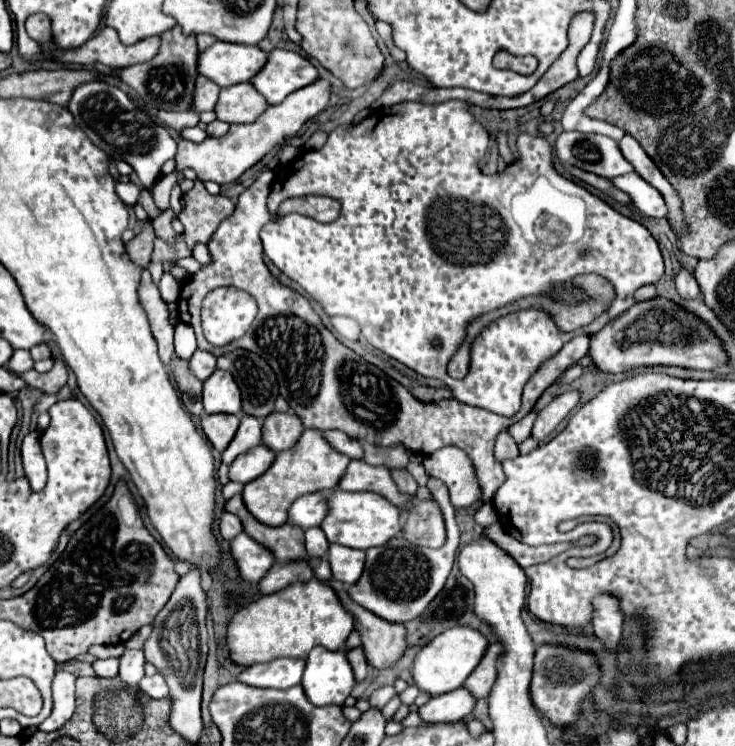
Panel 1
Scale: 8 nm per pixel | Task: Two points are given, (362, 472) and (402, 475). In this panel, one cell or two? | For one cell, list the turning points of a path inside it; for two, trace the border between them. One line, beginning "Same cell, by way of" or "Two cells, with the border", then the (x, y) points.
Two cells, with the border (392, 471), (392, 477), (398, 489), (404, 495), (408, 495), (411, 502), (413, 502)

